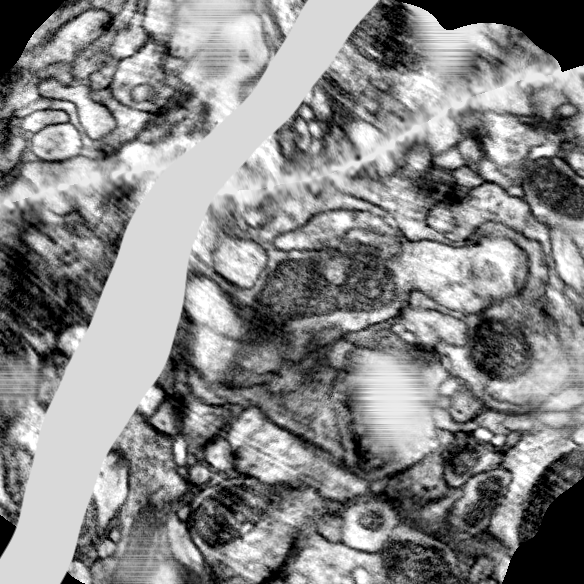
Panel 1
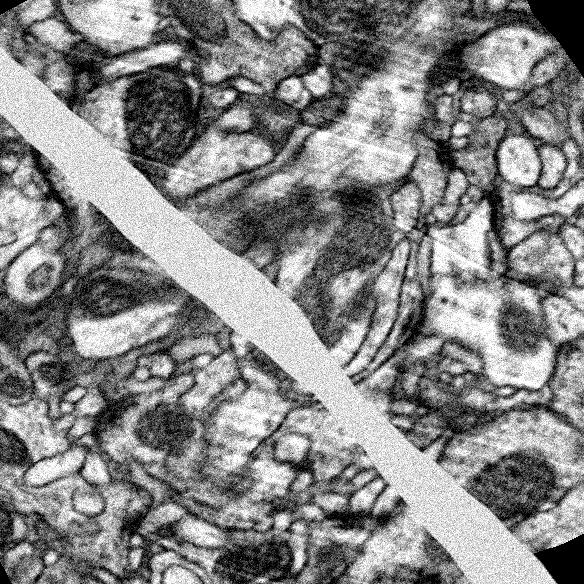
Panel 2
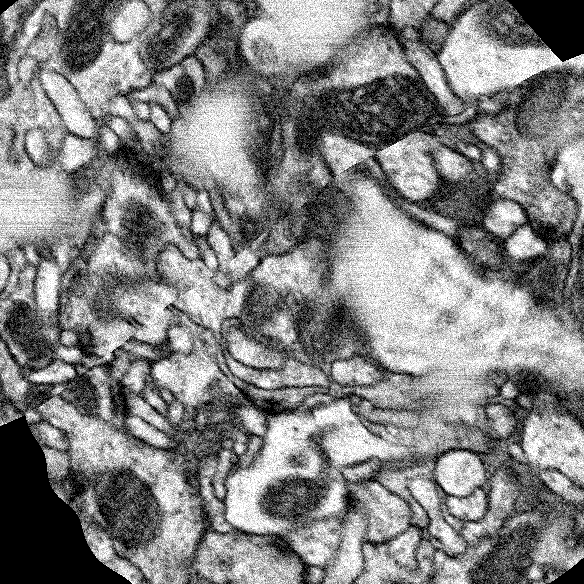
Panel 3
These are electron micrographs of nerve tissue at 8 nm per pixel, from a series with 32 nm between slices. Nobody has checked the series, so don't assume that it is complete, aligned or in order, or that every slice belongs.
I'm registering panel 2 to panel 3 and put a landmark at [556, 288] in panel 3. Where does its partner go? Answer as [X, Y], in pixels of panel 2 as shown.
[364, 50]

